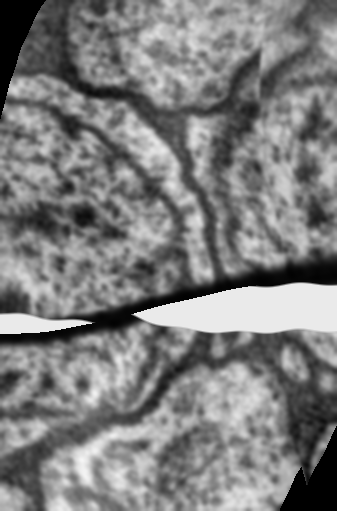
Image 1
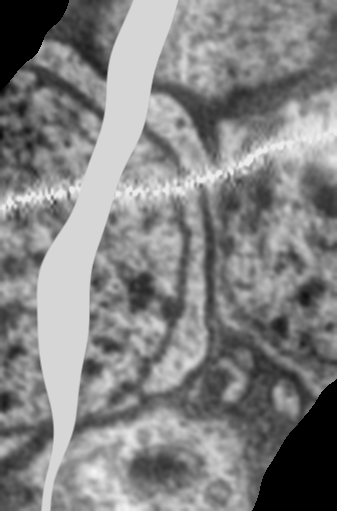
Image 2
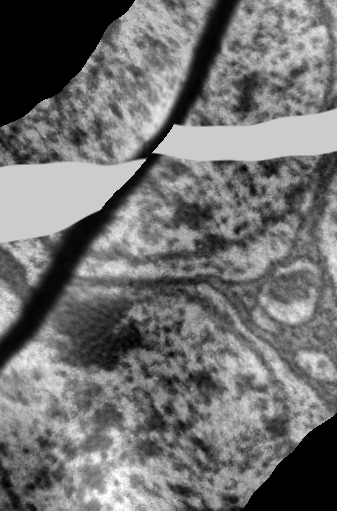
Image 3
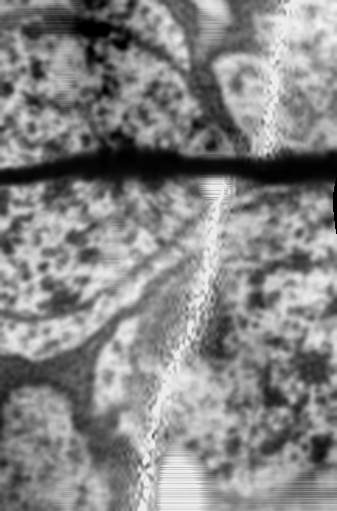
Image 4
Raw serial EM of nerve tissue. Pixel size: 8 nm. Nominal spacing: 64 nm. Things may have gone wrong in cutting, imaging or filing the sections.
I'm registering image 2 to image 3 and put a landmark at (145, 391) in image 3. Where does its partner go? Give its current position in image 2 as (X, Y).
(306, 239)

